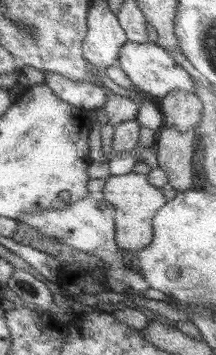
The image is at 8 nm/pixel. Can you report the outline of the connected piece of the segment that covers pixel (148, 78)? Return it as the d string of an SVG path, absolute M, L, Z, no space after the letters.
M128 40L119 49L118 65L141 93L153 95L158 100L175 89L195 93L194 79L191 75L178 65L162 46L153 41L139 44Z

